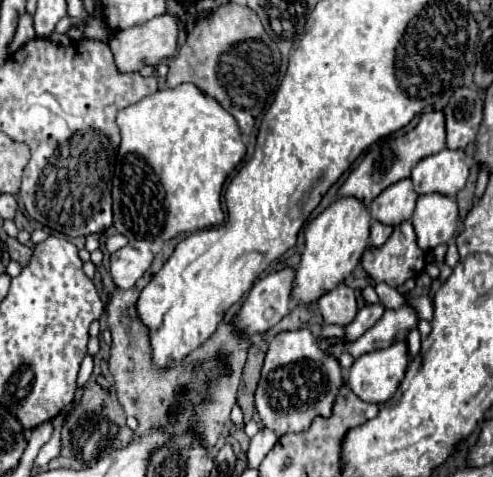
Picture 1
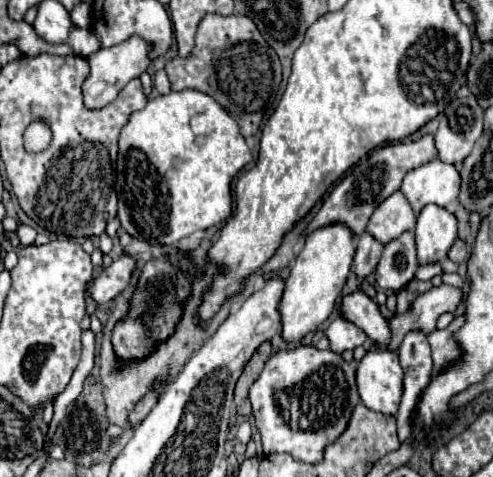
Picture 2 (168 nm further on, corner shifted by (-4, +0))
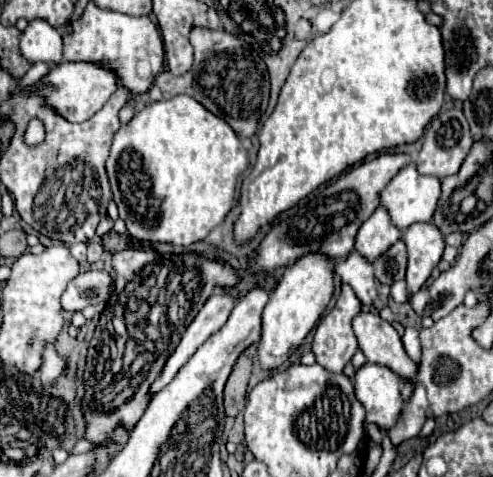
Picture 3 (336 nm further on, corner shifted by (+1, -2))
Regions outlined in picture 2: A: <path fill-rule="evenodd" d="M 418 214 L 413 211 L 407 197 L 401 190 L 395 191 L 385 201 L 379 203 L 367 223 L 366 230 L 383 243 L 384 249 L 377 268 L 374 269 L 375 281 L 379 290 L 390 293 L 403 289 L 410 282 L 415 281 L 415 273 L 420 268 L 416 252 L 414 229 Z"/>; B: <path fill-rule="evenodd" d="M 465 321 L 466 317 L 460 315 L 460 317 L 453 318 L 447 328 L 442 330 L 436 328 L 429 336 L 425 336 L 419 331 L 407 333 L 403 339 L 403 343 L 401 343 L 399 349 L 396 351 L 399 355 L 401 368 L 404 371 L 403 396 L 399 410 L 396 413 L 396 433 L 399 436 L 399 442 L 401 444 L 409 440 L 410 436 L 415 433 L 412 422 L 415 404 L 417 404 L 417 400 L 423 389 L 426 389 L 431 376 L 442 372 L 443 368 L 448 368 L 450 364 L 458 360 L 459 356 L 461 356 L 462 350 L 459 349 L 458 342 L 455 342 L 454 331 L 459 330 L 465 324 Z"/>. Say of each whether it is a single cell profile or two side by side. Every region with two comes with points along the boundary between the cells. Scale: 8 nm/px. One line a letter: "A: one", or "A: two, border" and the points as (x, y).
A: two, border (413, 232), (406, 230), (384, 245)
B: two, border (428, 336), (427, 341), (431, 350), (431, 372), (433, 374)

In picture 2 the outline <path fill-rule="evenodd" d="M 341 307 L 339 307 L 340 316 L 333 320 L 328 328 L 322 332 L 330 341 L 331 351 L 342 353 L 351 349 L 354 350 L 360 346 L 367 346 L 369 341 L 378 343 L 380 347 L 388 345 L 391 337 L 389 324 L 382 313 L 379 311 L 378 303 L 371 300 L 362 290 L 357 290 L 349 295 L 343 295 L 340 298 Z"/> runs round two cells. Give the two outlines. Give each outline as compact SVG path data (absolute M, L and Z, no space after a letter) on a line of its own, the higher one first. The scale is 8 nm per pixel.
M362 290L343 295L340 301L340 316L363 329L369 341L378 343L380 347L388 345L391 331L388 321L379 311L378 303L371 300Z
M339 316L332 322L322 332L322 335L326 336L330 341L331 351L341 354L346 349L354 350L357 347L368 345L367 333L357 325L354 325L354 323L351 323L351 321Z

